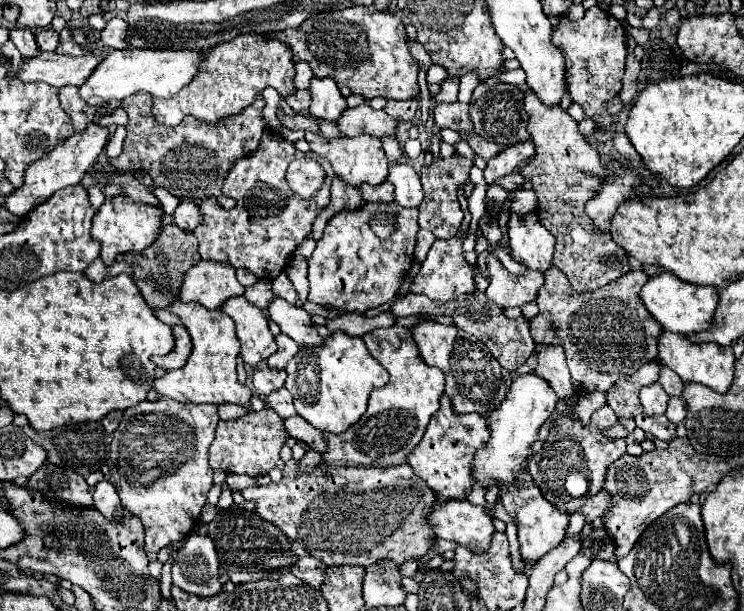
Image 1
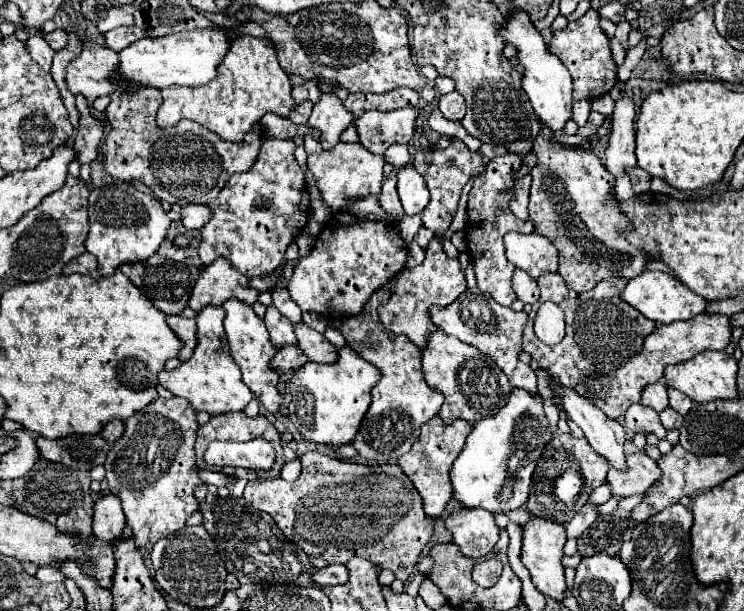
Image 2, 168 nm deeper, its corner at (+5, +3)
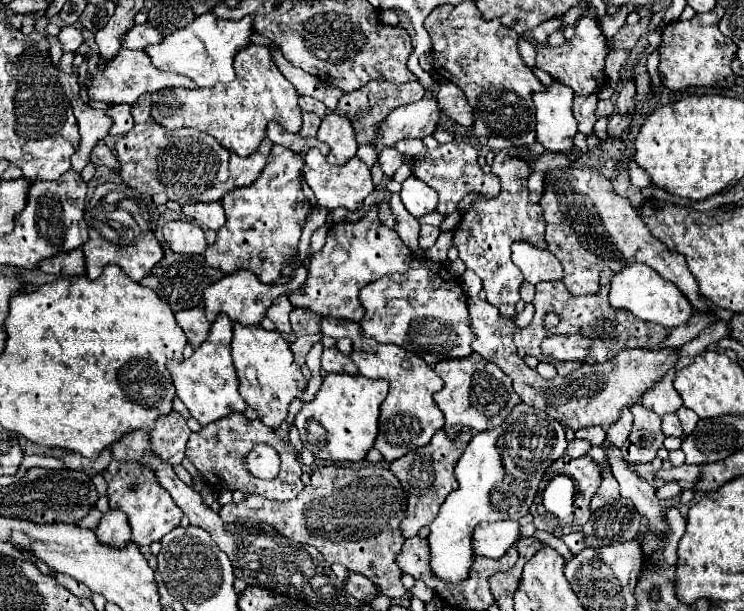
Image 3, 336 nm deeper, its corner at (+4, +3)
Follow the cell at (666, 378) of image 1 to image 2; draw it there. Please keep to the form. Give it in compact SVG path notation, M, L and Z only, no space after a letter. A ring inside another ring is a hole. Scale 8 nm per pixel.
M669 388L669 400L671 400L671 408L677 410L677 414L681 414L681 416L685 416L693 406L693 402L689 398L685 398L685 394L679 394L673 388Z

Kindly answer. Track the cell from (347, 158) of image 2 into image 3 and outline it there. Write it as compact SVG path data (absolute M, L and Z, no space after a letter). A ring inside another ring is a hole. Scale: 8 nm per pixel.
M310 148L304 156L304 162L306 162L304 170L306 170L308 186L312 188L318 204L328 210L334 210L340 206L348 208L348 210L362 208L364 198L374 190L370 168L358 156L352 156L344 166L332 166L326 162L326 158L322 156L322 152L318 148Z

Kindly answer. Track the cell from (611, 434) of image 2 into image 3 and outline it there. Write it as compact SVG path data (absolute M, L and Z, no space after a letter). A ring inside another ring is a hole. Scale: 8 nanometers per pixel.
M608 446L604 450L608 456L608 464L612 468L612 474L620 484L620 496L632 500L636 510L640 510L650 520L650 526L648 526L648 532L644 538L644 546L642 546L648 550L646 556L650 556L658 548L658 542L660 542L660 538L654 538L654 534L664 530L664 516L660 512L660 500L656 498L656 490L652 488L652 484L646 478L642 478L638 472L632 472L628 468L630 464L622 458L620 448Z

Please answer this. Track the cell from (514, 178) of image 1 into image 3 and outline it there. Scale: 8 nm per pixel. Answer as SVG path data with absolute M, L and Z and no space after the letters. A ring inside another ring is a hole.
M532 172L528 178L528 192L530 192L530 202L538 202L542 196L542 182L544 182L544 172Z

